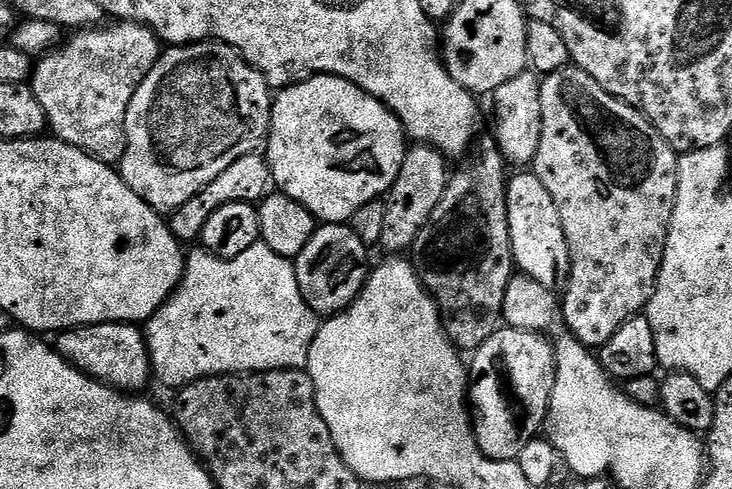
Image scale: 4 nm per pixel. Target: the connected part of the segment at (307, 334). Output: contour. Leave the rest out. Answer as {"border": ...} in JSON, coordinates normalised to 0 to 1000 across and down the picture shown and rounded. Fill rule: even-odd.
{"border":[[[351,495],[331,519],[310,528],[292,524],[283,511],[272,513],[265,517],[264,524],[261,517],[255,526],[251,544],[251,566],[246,573],[246,583],[230,607],[227,620],[195,665],[194,677],[198,695],[202,697],[202,730],[208,742],[209,771],[214,779],[219,775],[227,791],[235,793],[234,798],[245,798],[253,793],[257,785],[279,777],[283,769],[314,769],[329,761],[373,761],[374,757],[385,757],[387,753],[419,755],[421,718],[432,689],[434,646],[433,640],[426,636],[426,628],[413,609],[413,593],[407,585],[407,569],[404,566],[403,538],[392,524],[374,519],[374,511],[369,511],[369,503],[363,503],[359,495]]]}

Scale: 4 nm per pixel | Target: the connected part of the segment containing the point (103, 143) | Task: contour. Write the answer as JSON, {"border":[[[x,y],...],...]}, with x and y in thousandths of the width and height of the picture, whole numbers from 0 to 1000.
{"border":[[[153,45],[102,67],[100,82],[89,80],[75,102],[53,117],[41,166],[45,192],[60,227],[70,276],[111,303],[145,335],[157,337],[169,315],[169,243],[183,200],[186,180],[213,131],[221,104],[221,84],[199,49]]]}

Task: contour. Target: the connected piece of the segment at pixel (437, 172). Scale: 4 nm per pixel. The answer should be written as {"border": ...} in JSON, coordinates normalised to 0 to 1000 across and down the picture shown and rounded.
{"border":[[[578,290],[563,301],[553,309],[544,364],[530,387],[525,409],[527,450],[522,462],[518,505],[526,507],[530,519],[552,519],[561,509],[612,378],[613,329],[596,303],[586,303]]]}

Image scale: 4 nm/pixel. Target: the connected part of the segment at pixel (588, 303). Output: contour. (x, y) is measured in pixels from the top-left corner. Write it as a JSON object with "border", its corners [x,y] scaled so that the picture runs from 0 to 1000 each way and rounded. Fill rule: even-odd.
{"border":[[[772,135],[764,139],[760,147],[750,147],[739,162],[738,168],[738,209],[740,213],[740,270],[738,274],[738,288],[735,290],[735,311],[730,329],[730,350],[732,362],[740,372],[740,380],[746,380],[746,389],[751,389],[751,405],[757,409],[757,421],[762,425],[762,446],[768,454],[768,470],[773,487],[773,503],[776,505],[776,538],[773,542],[773,564],[776,556],[776,583],[770,589],[770,605],[768,597],[768,636],[770,640],[770,667],[775,677],[781,681],[781,689],[792,695],[802,712],[817,716],[833,691],[839,691],[842,677],[855,661],[857,654],[865,654],[867,646],[876,644],[884,632],[891,595],[896,589],[896,564],[902,556],[902,530],[907,517],[907,497],[913,485],[913,454],[918,444],[918,415],[923,409],[923,329],[926,315],[918,305],[911,290],[900,278],[893,266],[893,258],[884,245],[874,229],[866,227],[855,209],[850,209],[844,200],[839,200],[828,184],[822,184],[822,176],[817,176],[817,168],[811,168],[811,160],[806,160],[806,151],[801,151],[786,135]]]}

